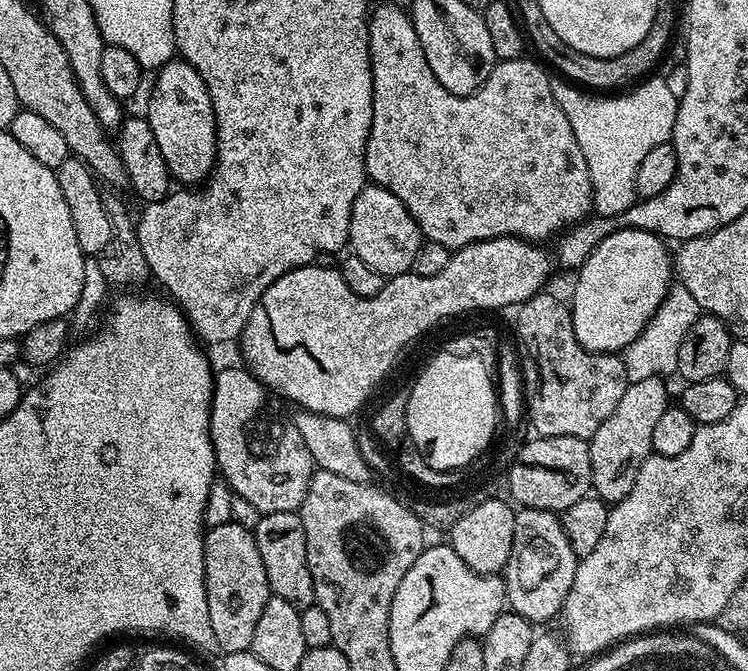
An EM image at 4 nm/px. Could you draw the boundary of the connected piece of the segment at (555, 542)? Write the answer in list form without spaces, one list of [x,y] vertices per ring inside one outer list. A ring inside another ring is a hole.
[[[520,508],[514,522],[514,542],[510,550],[508,566],[502,573],[506,604],[522,618],[540,626],[543,620],[561,615],[566,594],[574,582],[578,557],[566,542],[560,516],[555,512],[537,508]]]

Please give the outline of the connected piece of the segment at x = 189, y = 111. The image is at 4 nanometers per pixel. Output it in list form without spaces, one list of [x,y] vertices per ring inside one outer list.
[[[182,58],[166,61],[155,76],[146,119],[158,150],[162,150],[168,175],[175,183],[203,185],[216,166],[216,115],[206,82]]]

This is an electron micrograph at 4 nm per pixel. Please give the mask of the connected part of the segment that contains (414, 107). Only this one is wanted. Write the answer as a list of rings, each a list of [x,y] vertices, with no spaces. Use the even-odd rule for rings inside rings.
[[[380,4],[371,9],[370,19],[368,21],[368,45],[370,46],[370,58],[372,59],[372,85],[374,86],[374,114],[372,115],[372,125],[370,126],[370,138],[366,142],[366,158],[364,159],[364,171],[367,179],[371,183],[379,184],[381,188],[390,190],[390,194],[394,194],[402,202],[402,206],[406,206],[406,210],[414,218],[416,225],[420,227],[421,237],[425,241],[433,240],[438,242],[442,246],[451,248],[453,250],[457,248],[465,248],[467,244],[473,244],[479,240],[489,240],[490,238],[498,238],[499,236],[519,236],[522,240],[529,242],[544,242],[547,236],[555,237],[557,234],[563,233],[565,230],[577,225],[581,220],[585,219],[593,211],[592,207],[592,183],[590,182],[590,170],[586,166],[586,158],[582,158],[582,150],[578,146],[578,138],[574,138],[574,130],[572,129],[572,123],[570,118],[566,118],[566,114],[562,110],[562,106],[558,106],[558,102],[554,98],[552,93],[552,80],[550,76],[547,76],[534,61],[528,60],[529,58],[521,58],[519,60],[501,60],[493,64],[490,74],[484,80],[484,83],[480,85],[476,91],[472,92],[468,96],[455,96],[452,92],[446,90],[446,86],[442,86],[442,82],[438,82],[438,78],[434,78],[434,74],[430,70],[430,66],[426,62],[426,54],[422,50],[422,46],[418,42],[418,34],[414,30],[412,25],[411,15],[408,15],[395,8],[392,4]]]

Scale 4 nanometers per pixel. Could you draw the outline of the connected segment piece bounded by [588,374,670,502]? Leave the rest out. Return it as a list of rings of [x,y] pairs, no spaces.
[[[659,375],[642,378],[641,381],[629,383],[626,394],[622,394],[618,406],[614,406],[610,418],[598,426],[598,430],[588,440],[590,450],[590,470],[592,471],[591,491],[605,502],[615,502],[626,498],[630,494],[632,483],[636,477],[636,471],[642,466],[642,462],[653,455],[652,443],[654,442],[654,429],[662,419],[662,414],[670,407],[668,400],[668,388],[659,380]]]

